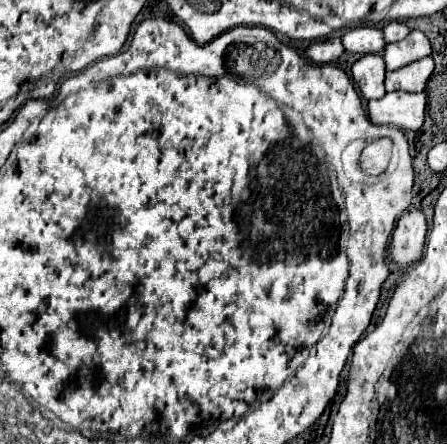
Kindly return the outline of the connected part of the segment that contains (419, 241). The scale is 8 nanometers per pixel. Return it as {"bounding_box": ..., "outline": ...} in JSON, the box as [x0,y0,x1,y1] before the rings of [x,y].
{"bounding_box":[389,210,427,270],"outline":[[[409,210],[409,214],[403,214],[397,222],[393,240],[389,244],[389,258],[401,270],[415,264],[423,254],[425,234],[427,234],[425,214],[421,210]]]}

